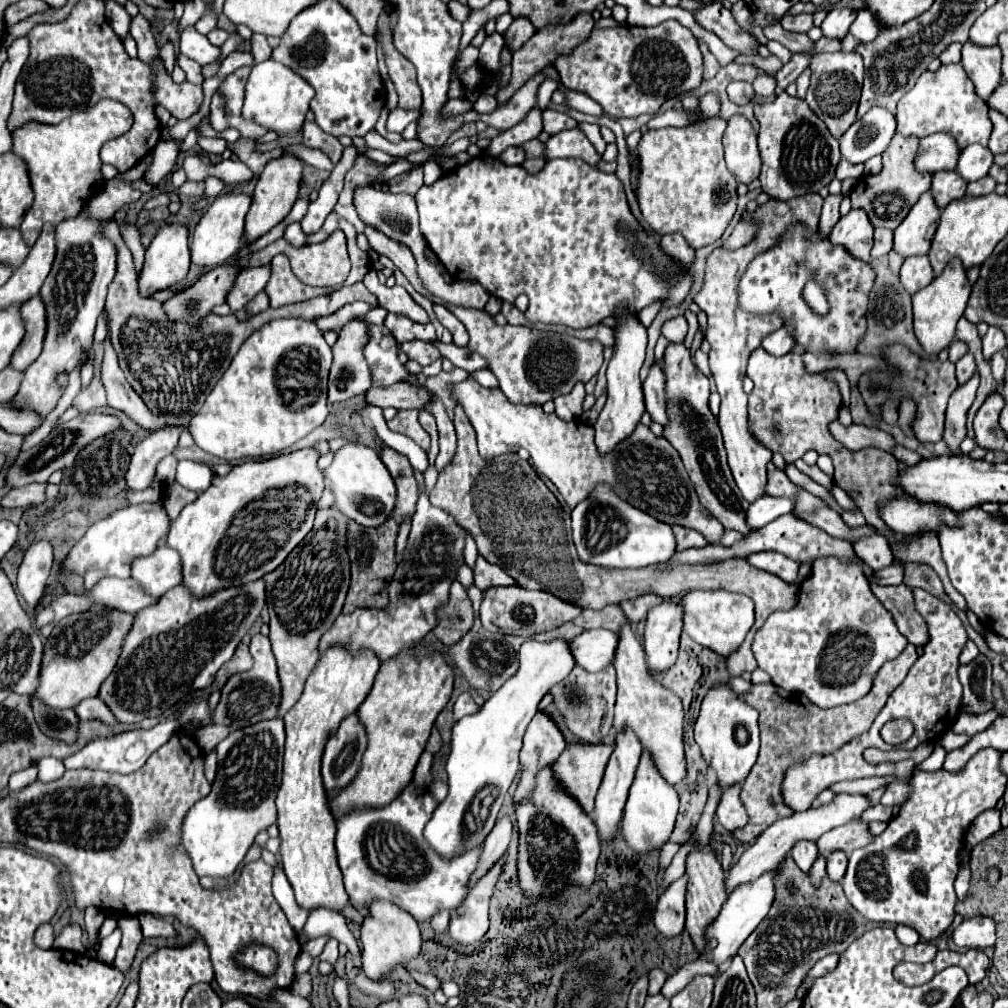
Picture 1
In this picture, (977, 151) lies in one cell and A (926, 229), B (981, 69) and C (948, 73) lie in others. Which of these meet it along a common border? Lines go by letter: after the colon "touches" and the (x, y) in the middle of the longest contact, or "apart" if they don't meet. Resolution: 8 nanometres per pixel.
A: apart
B: apart
C: touches (974, 143)

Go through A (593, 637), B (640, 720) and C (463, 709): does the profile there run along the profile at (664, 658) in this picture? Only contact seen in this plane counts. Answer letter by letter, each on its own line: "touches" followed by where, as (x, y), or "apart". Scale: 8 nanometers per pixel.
A: apart
B: touches (644, 655)
C: apart

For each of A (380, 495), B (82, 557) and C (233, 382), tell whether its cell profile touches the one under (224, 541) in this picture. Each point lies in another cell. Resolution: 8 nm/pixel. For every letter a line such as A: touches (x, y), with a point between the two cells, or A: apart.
A: touches (323, 478)
B: touches (168, 531)
C: touches (269, 456)

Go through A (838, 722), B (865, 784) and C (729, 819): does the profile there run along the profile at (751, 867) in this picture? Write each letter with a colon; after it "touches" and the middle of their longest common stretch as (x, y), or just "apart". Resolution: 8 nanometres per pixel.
A: touches (769, 826)
B: touches (852, 793)
C: apart

